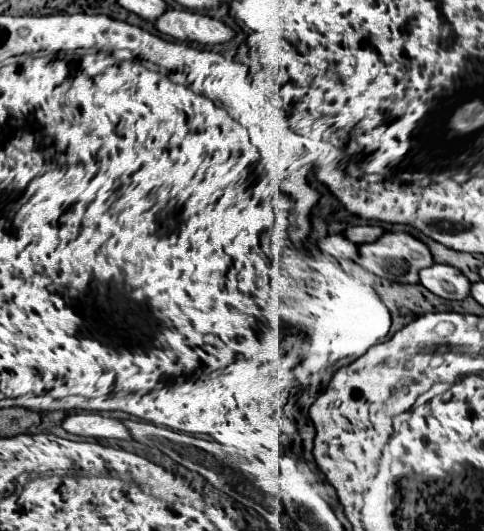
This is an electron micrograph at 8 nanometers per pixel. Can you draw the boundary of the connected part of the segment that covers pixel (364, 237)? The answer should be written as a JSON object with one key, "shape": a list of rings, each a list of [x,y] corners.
{"shape":[[[357,225],[357,227],[349,227],[345,231],[345,237],[351,239],[353,243],[357,243],[357,245],[375,241],[381,235],[383,235],[383,227],[379,227],[379,225]]]}

